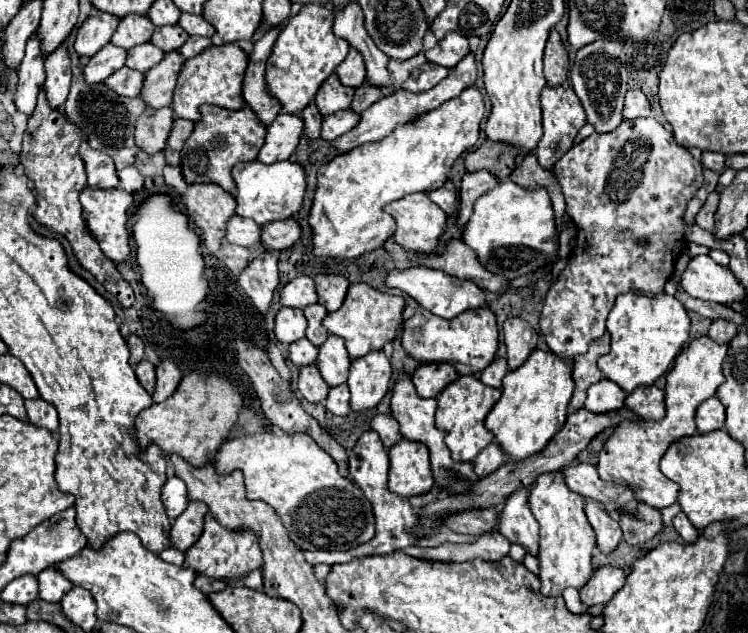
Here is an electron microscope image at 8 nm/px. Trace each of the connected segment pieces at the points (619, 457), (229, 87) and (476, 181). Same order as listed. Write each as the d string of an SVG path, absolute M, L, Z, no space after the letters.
M698 337L694 339L682 353L676 357L672 371L666 375L666 417L662 421L622 421L612 437L604 443L604 449L600 453L598 461L598 475L604 481L624 483L628 487L634 487L636 499L656 507L664 509L672 503L676 503L678 497L678 485L664 477L660 473L660 459L670 447L670 443L678 441L680 437L690 437L696 433L694 425L694 413L696 407L714 395L718 385L724 381L722 377L722 361L726 357L726 343L716 343L710 337Z
M224 43L220 47L208 47L200 55L184 61L178 83L174 89L174 99L172 99L172 109L176 117L196 121L200 119L198 105L218 105L224 109L240 109L244 107L244 97L242 97L242 81L244 81L244 71L248 65L246 53L238 47L238 43Z
M476 171L476 173L466 173L462 179L462 187L458 191L458 213L456 213L456 225L462 227L466 225L468 217L472 215L474 201L488 189L498 185L498 181L488 175L488 171Z

